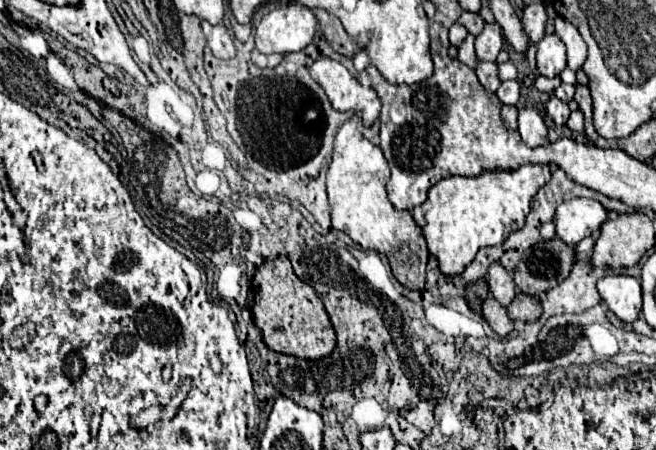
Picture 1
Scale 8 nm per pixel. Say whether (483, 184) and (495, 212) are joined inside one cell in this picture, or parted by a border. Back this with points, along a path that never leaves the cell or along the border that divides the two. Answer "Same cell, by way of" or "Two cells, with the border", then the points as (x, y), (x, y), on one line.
Same cell, by way of (495, 198)

